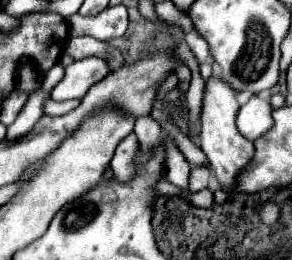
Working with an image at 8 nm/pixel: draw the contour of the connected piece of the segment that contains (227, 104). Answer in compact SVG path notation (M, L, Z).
M209 77L209 81L205 83L205 91L203 91L203 109L201 109L201 133L199 133L199 141L201 141L201 149L209 159L211 169L217 175L217 181L221 183L221 187L227 191L231 189L231 185L235 183L237 173L253 159L253 143L249 139L245 139L235 125L235 117L239 111L239 103L237 103L237 91L233 91L221 77Z

